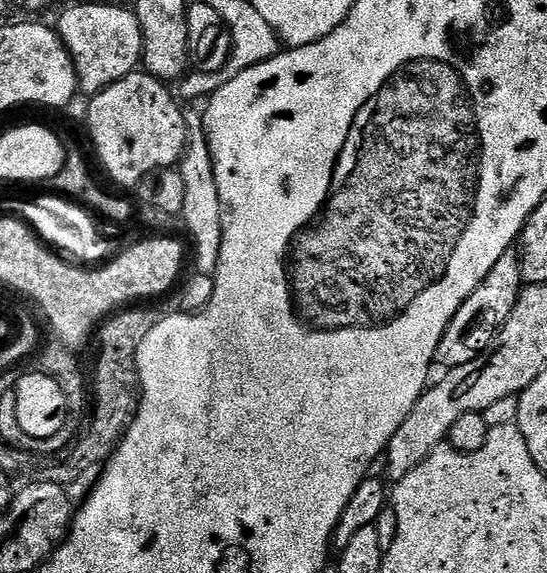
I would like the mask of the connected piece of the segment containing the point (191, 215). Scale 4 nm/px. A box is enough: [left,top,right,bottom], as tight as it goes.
[180,117,222,272]

